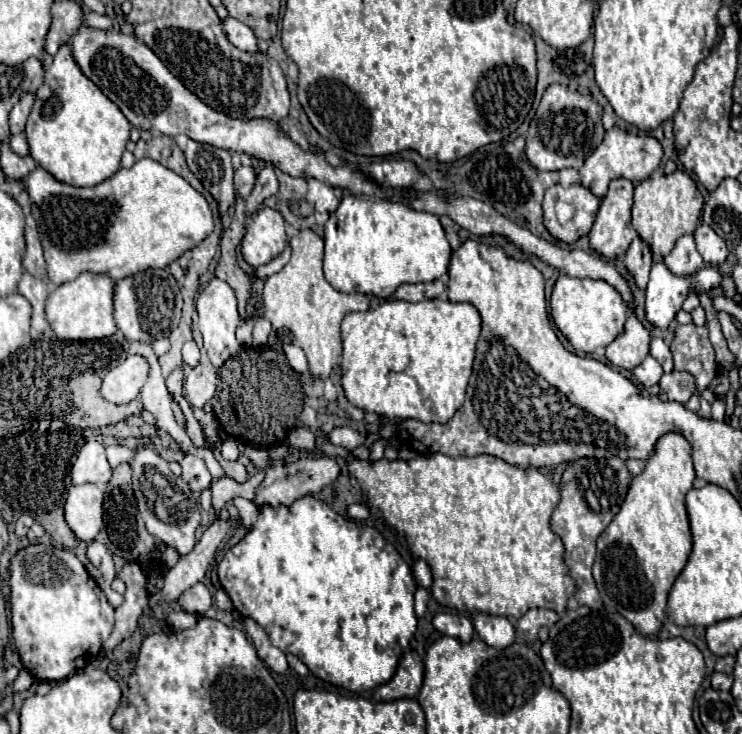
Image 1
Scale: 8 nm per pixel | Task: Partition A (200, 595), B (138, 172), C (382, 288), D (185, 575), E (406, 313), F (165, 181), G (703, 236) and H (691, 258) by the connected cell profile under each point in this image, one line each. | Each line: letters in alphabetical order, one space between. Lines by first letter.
A
B F
C
D
E
G
H

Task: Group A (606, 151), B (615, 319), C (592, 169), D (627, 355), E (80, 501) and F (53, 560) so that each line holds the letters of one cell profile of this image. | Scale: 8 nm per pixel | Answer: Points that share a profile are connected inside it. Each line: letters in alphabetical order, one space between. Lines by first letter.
A C
B
D
E
F

